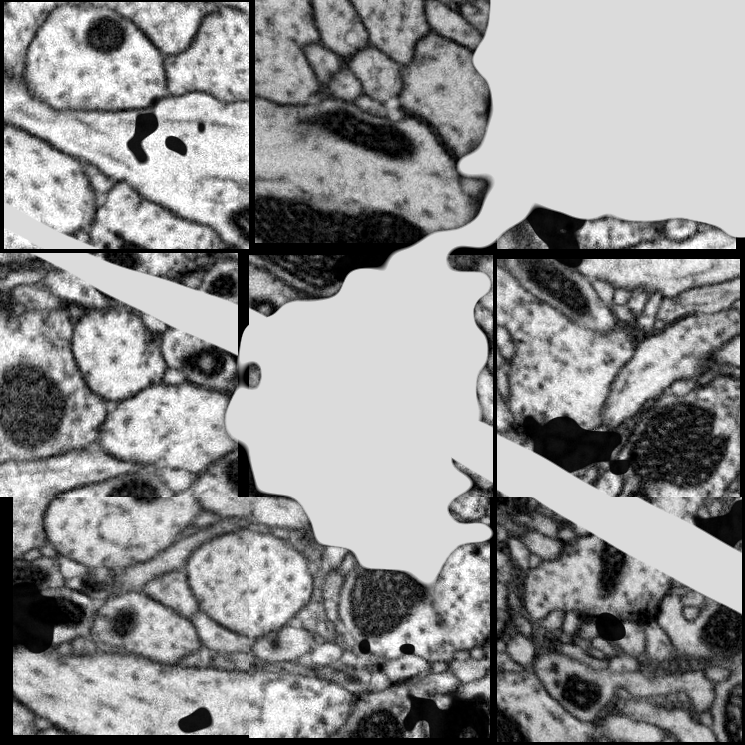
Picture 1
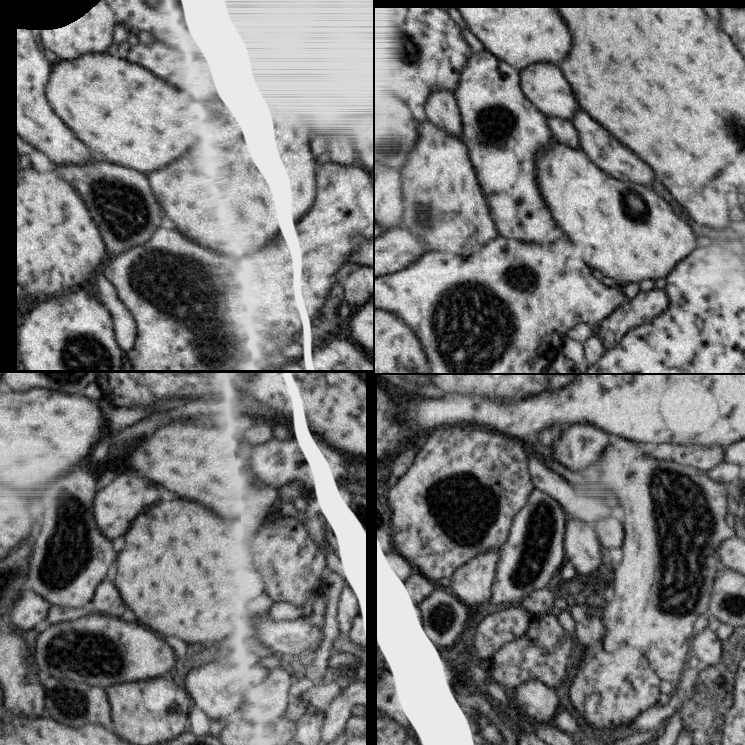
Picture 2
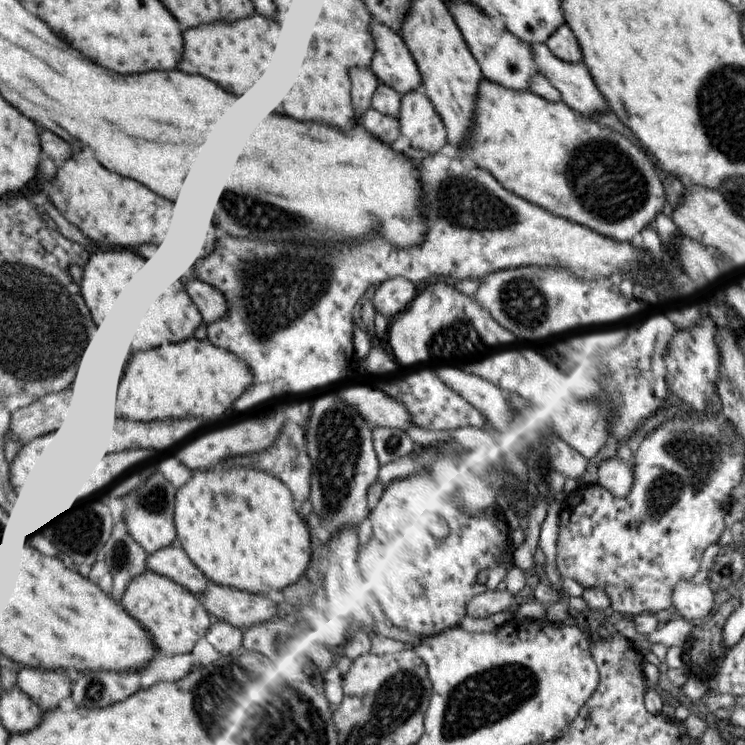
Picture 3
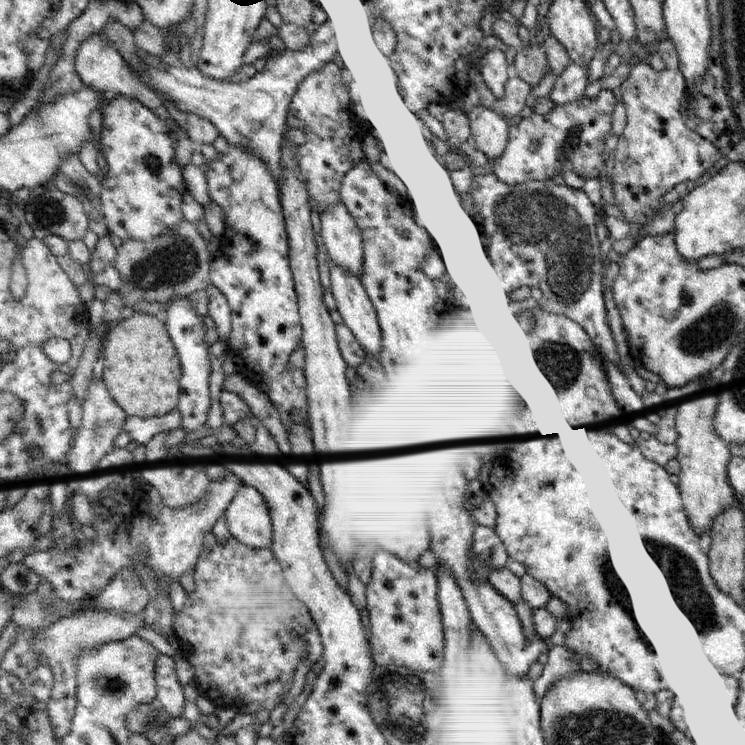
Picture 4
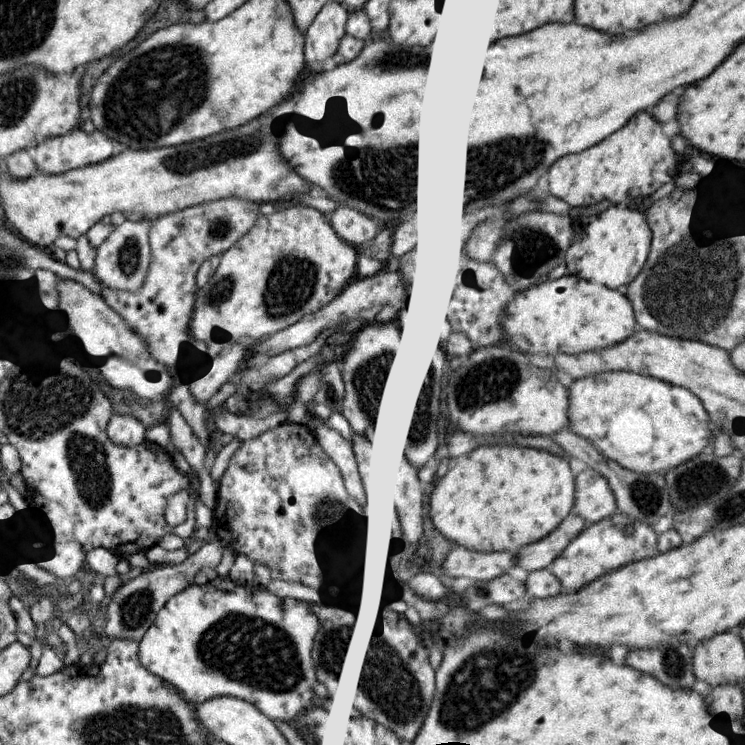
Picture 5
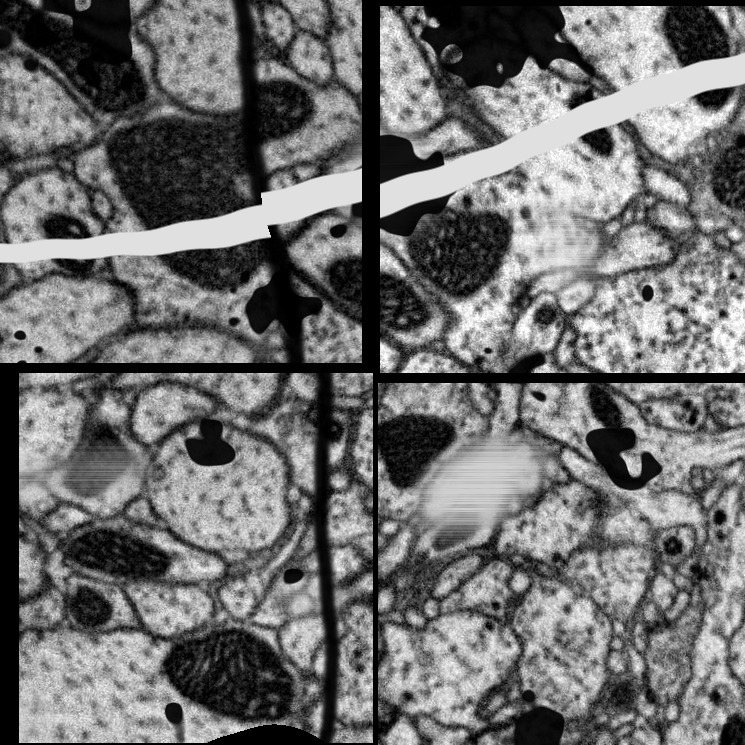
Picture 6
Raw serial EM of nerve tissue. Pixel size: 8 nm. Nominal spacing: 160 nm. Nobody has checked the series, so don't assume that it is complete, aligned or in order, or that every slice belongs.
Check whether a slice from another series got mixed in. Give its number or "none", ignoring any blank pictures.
4

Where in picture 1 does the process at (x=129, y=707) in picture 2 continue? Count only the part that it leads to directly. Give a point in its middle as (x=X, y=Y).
(x=132, y=623)

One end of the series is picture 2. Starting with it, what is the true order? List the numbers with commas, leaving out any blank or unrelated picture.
2, 6, 3, 5, 1

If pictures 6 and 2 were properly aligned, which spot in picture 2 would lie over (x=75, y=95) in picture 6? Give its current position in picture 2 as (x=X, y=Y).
(x=104, y=227)

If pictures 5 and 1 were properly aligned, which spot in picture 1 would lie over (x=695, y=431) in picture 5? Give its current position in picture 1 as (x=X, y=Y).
(x=51, y=535)

